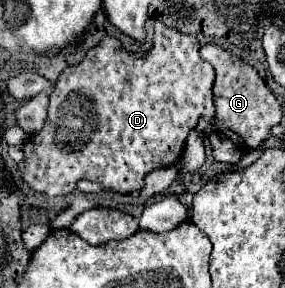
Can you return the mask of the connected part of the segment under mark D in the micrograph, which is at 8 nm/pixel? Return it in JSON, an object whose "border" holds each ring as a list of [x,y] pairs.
{"border":[[[157,23],[155,25],[155,43],[153,43],[153,49],[147,53],[145,59],[139,59],[131,53],[127,53],[123,49],[123,45],[113,39],[113,37],[105,37],[99,47],[91,49],[87,53],[87,57],[83,59],[83,63],[79,65],[73,65],[73,67],[67,67],[59,81],[55,83],[51,95],[49,95],[49,115],[45,119],[45,125],[39,133],[35,135],[29,135],[23,143],[23,161],[17,163],[19,165],[19,171],[23,175],[23,181],[37,193],[43,193],[47,197],[57,197],[57,195],[69,195],[75,187],[77,187],[77,181],[81,179],[89,179],[89,181],[97,181],[101,183],[103,187],[109,187],[117,193],[133,193],[133,191],[139,191],[143,187],[143,179],[147,173],[151,173],[153,169],[161,169],[161,167],[171,167],[171,165],[177,165],[179,163],[179,157],[183,153],[183,143],[187,139],[187,135],[197,127],[199,119],[201,117],[207,117],[211,119],[215,115],[215,105],[213,105],[213,81],[215,81],[215,71],[213,67],[201,59],[199,55],[199,41],[195,35],[181,35],[179,31],[173,31],[173,29],[167,29],[163,23]]]}

